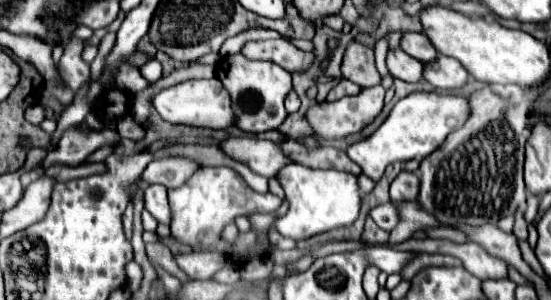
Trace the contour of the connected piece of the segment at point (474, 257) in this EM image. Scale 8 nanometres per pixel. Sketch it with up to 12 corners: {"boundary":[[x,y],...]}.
{"boundary":[[410,238],[400,250],[450,254],[480,278],[506,278],[506,262],[476,242]]}

